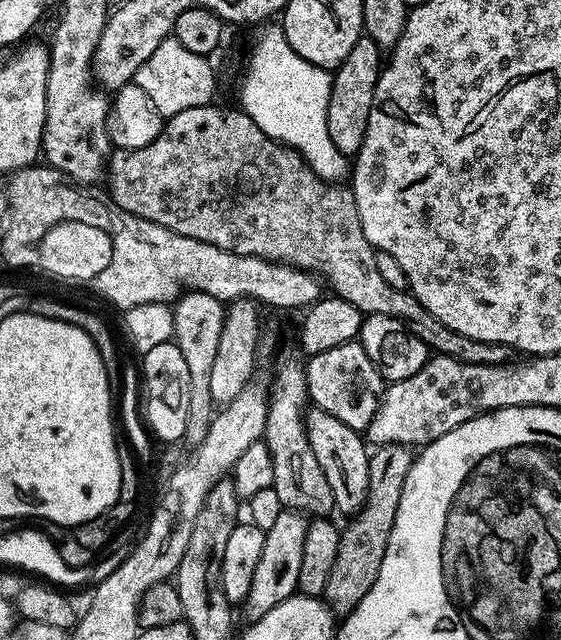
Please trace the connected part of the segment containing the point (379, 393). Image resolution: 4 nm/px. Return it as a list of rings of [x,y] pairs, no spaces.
[[[359,342],[334,346],[334,350],[311,357],[307,361],[306,371],[308,398],[315,407],[326,410],[326,414],[334,414],[338,422],[346,422],[346,426],[358,433],[368,429],[384,397],[386,381]]]

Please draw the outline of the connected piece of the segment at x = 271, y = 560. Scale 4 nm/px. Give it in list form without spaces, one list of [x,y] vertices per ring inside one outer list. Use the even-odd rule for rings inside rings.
[[[284,508],[264,534],[262,542],[262,558],[258,558],[258,566],[254,569],[254,582],[250,582],[250,594],[242,602],[245,621],[251,622],[262,618],[278,602],[286,602],[286,598],[297,595],[298,570],[302,570],[302,546],[306,542],[306,530],[309,517],[294,508]]]

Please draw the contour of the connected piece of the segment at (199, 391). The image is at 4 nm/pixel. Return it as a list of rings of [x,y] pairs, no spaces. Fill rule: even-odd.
[[[188,290],[175,301],[172,308],[174,330],[172,335],[186,366],[190,370],[190,410],[186,414],[186,430],[183,443],[195,450],[206,438],[206,430],[214,415],[214,405],[210,398],[210,374],[214,367],[214,357],[218,354],[218,341],[222,338],[222,322],[225,305],[218,298],[205,292]]]

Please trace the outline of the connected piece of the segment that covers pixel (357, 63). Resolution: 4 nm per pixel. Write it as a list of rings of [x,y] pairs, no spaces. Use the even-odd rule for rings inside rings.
[[[362,34],[332,77],[326,130],[330,130],[330,142],[334,142],[340,153],[349,158],[355,157],[356,151],[362,146],[362,138],[366,138],[366,122],[370,122],[370,106],[374,102],[374,90],[381,67],[382,50],[370,37]]]

